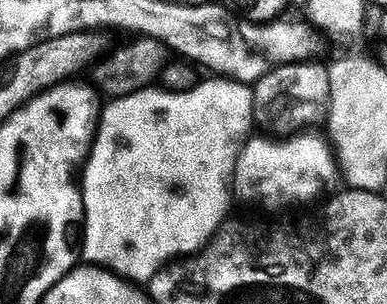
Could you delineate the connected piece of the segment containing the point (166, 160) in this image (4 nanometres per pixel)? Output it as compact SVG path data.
M220 75L209 80L213 81L198 80L196 87L191 91L179 91L178 93L172 93L160 87L137 89L134 93L112 98L104 106L97 124L97 135L94 138L93 146L89 149L89 155L85 158L84 166L79 173L81 198L85 207L83 236L79 253L88 264L102 265L104 269L110 269L112 273L117 273L126 281L148 283L161 270L162 265L180 258L182 255L195 253L198 249L202 249L217 232L222 221L230 216L229 204L232 203L234 197L231 192L235 185L234 173L242 149L251 136L249 128L254 128L255 125L253 90L246 82L226 79Z

